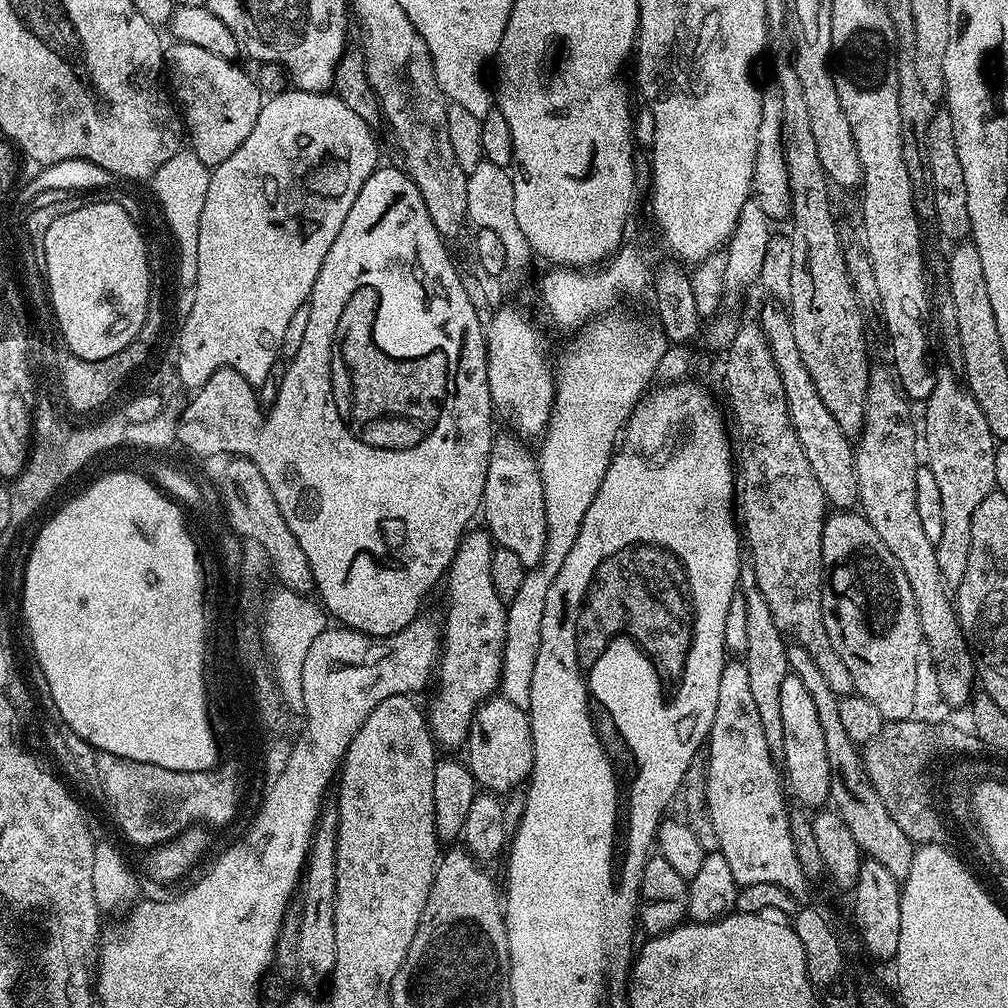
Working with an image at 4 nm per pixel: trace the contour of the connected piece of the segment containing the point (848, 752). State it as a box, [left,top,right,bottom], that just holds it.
[788,643,914,882]

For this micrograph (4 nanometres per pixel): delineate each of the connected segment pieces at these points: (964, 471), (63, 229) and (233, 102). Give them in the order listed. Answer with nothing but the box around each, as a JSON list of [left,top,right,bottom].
[[922,372,998,586],[44,200,150,360],[166,42,262,166]]

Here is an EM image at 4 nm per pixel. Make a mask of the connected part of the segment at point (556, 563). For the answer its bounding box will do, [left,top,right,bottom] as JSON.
[498,314,670,710]

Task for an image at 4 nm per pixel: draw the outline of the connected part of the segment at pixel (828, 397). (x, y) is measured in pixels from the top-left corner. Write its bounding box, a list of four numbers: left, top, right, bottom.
[774,60,870,438]

